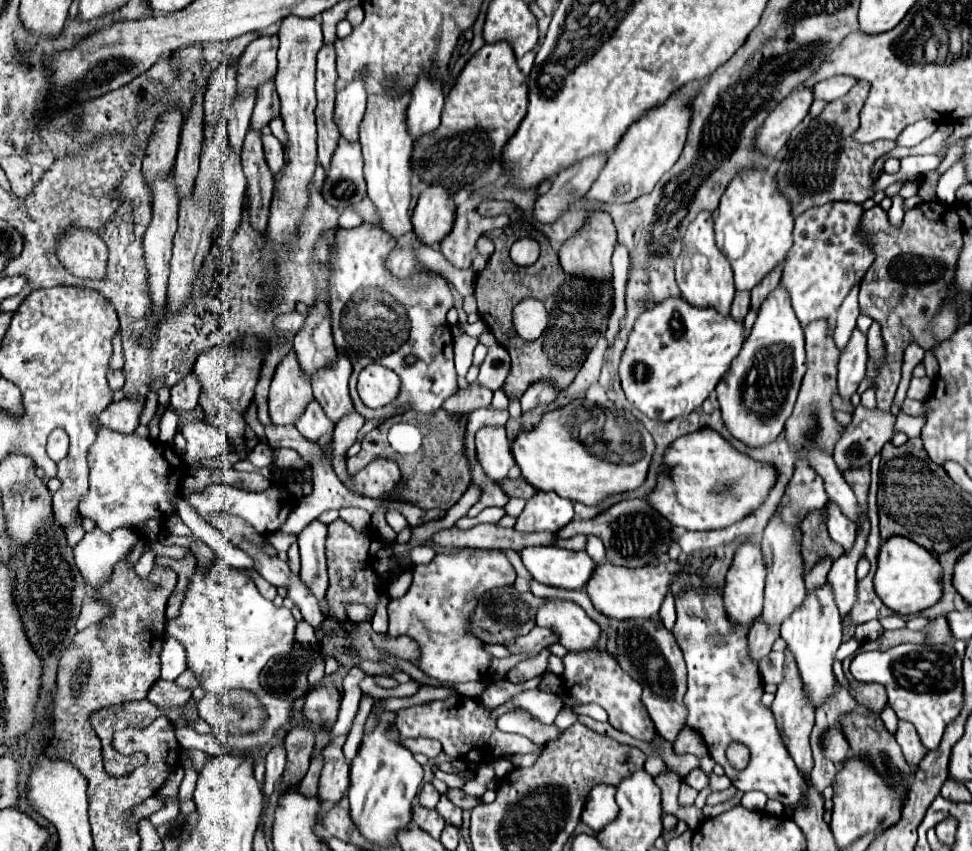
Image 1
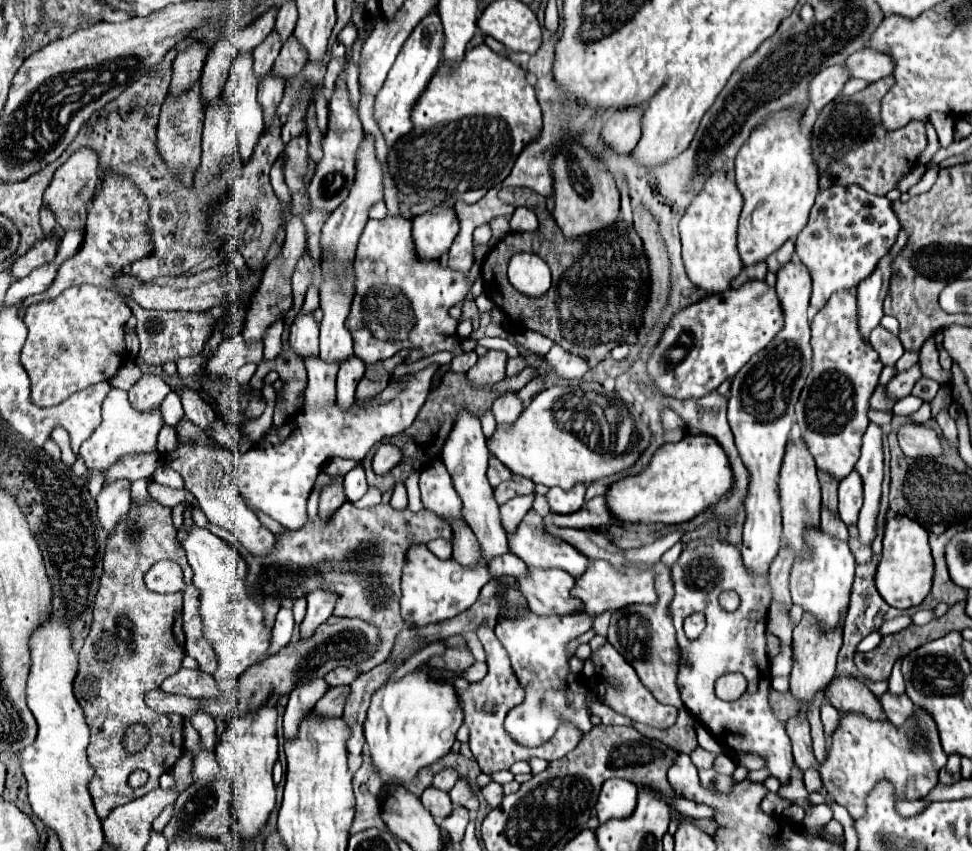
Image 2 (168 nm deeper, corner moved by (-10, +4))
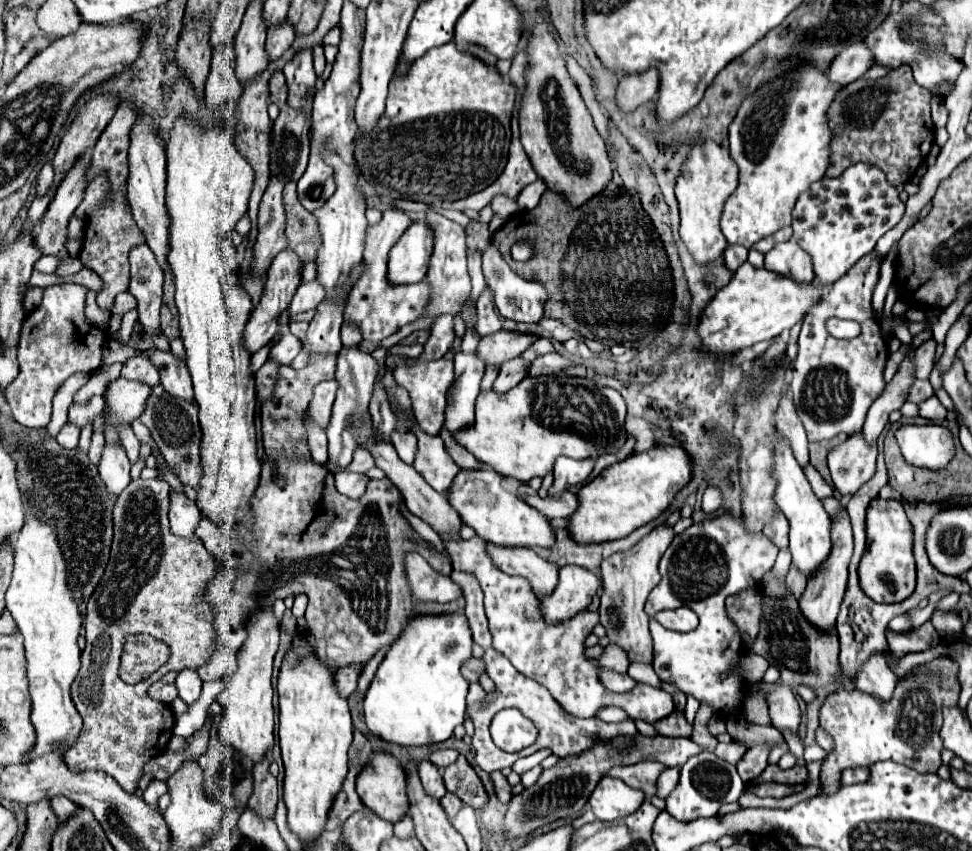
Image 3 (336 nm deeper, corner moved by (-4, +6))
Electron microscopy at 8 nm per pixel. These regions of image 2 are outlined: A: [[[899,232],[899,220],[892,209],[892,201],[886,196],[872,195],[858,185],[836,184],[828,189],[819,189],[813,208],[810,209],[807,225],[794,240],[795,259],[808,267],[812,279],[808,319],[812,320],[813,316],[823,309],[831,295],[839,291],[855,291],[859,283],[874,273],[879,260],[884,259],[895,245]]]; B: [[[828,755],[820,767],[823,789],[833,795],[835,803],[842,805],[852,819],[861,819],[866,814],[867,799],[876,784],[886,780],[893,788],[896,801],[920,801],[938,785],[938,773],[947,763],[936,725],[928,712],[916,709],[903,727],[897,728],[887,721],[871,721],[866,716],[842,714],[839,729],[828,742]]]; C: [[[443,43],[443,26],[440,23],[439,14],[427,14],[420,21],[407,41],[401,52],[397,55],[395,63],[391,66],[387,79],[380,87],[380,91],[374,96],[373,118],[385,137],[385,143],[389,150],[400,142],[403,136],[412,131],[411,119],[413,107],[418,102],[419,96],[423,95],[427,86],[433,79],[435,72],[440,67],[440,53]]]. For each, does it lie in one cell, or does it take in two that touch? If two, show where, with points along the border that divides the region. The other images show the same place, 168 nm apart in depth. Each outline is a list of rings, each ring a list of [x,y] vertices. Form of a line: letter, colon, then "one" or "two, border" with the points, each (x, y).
A: one
B: one
C: one

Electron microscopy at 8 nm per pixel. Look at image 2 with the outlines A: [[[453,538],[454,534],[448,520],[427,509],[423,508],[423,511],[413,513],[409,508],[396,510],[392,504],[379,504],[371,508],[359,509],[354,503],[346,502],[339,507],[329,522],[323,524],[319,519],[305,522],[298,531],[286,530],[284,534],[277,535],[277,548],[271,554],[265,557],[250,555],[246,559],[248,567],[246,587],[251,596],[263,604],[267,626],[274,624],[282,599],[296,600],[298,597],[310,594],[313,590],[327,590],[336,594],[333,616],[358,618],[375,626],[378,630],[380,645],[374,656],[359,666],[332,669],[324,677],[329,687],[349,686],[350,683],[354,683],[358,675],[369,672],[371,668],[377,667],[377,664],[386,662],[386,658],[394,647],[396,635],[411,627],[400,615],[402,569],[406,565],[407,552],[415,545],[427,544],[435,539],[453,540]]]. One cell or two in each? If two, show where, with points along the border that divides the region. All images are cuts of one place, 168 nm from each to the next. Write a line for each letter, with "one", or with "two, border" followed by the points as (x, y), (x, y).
A: one

